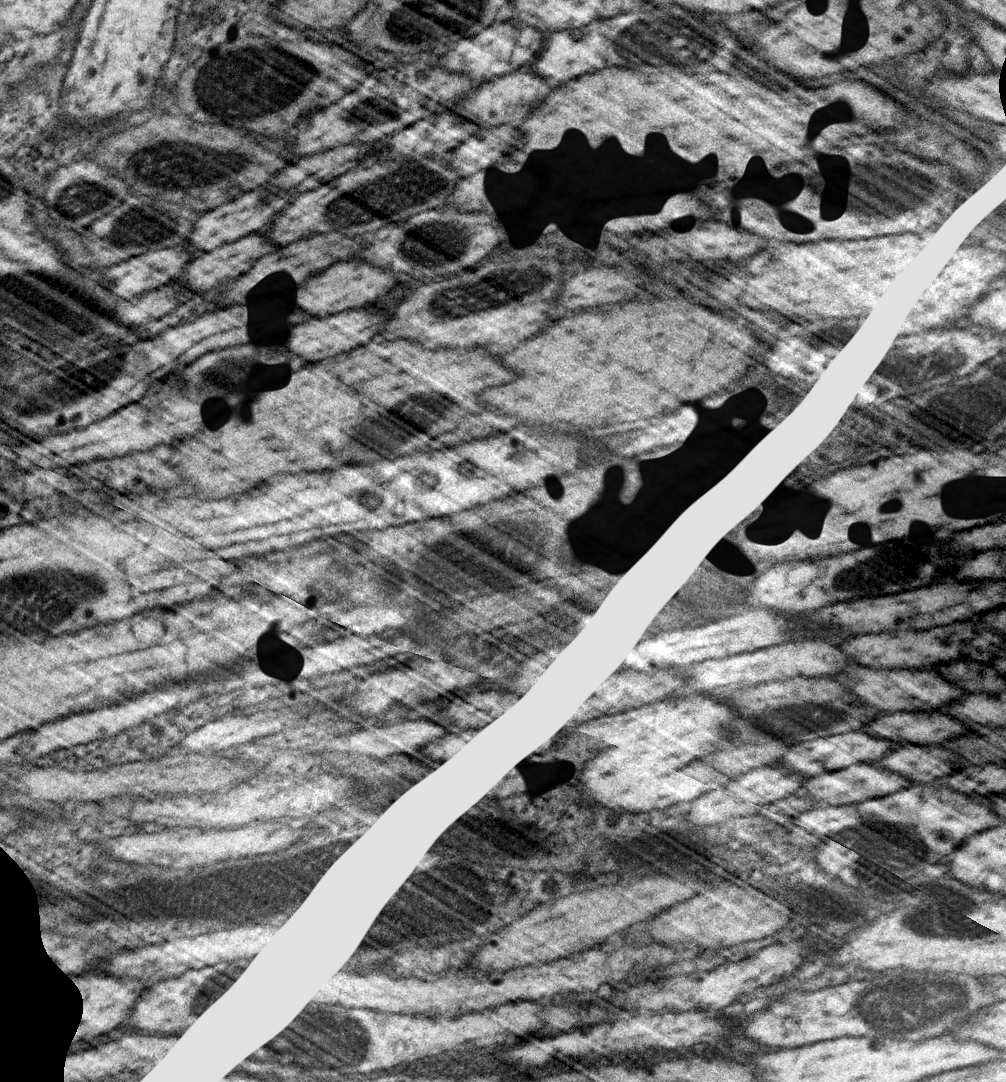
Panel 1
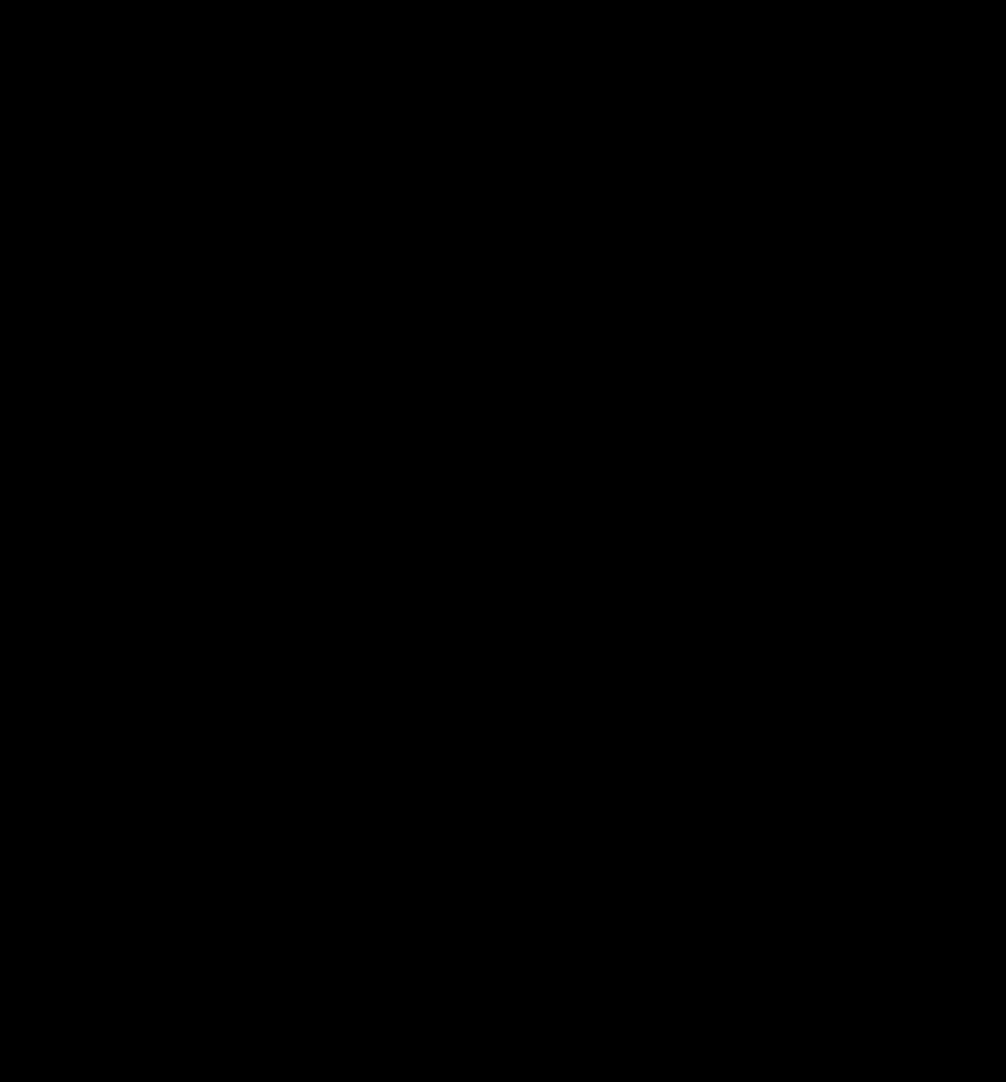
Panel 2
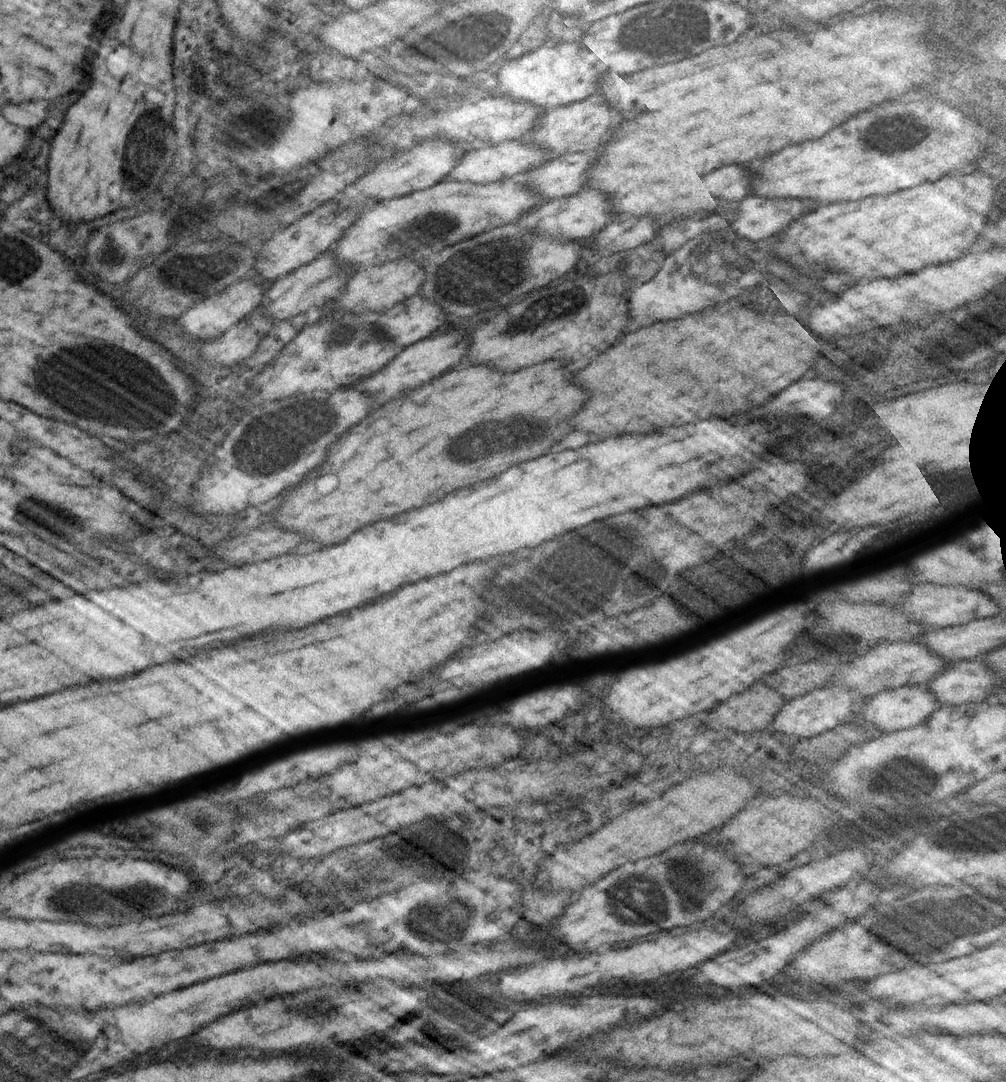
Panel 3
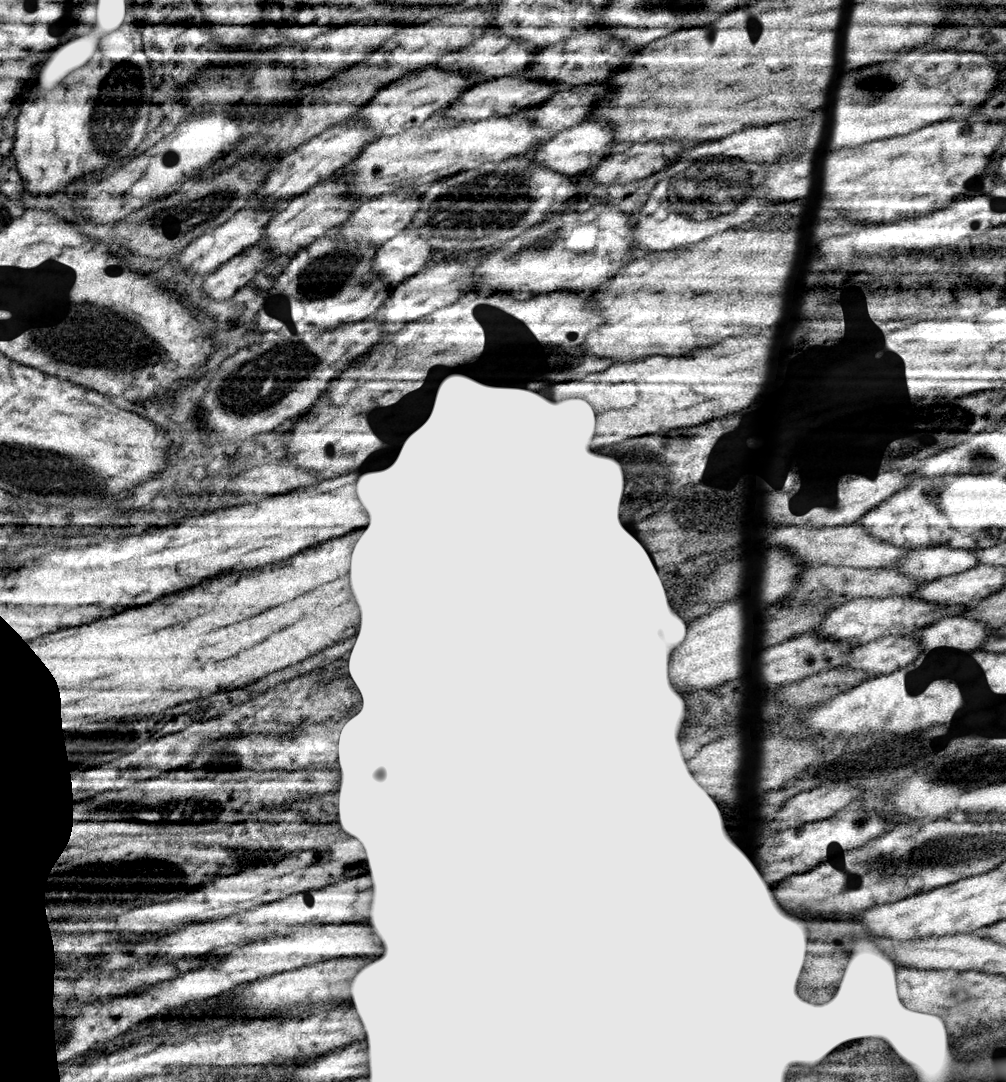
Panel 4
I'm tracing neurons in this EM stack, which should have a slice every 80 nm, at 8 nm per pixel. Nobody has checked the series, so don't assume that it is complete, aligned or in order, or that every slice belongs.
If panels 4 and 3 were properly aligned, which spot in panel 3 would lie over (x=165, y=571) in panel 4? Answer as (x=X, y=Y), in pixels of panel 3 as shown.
(x=184, y=633)

